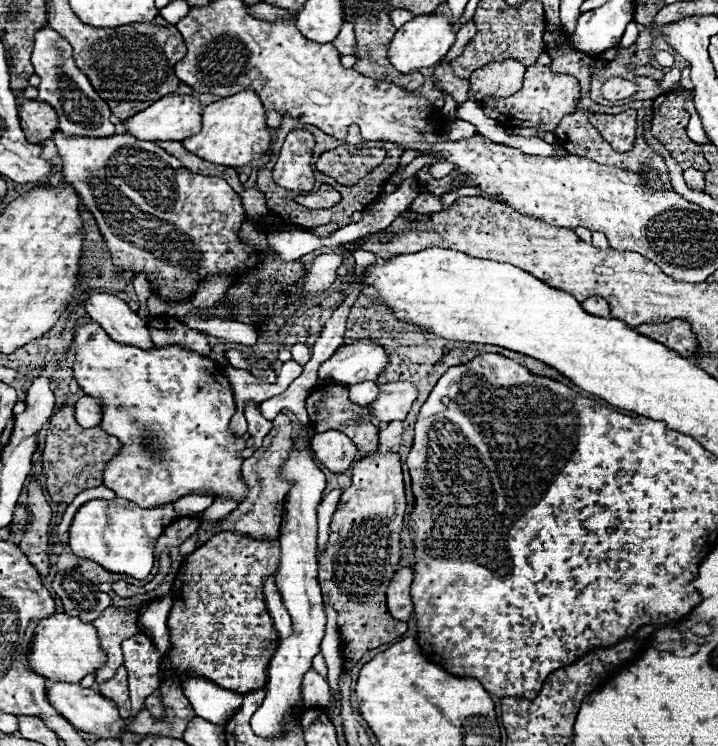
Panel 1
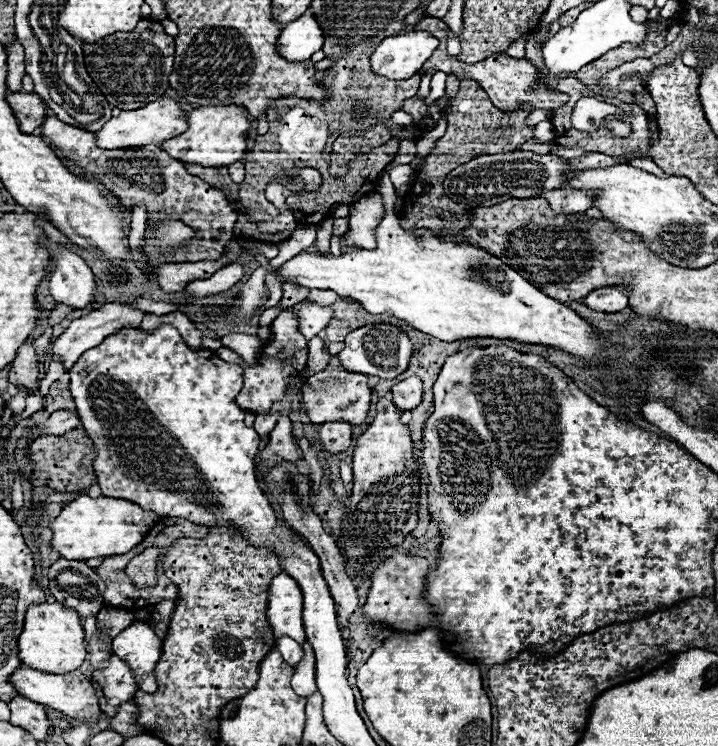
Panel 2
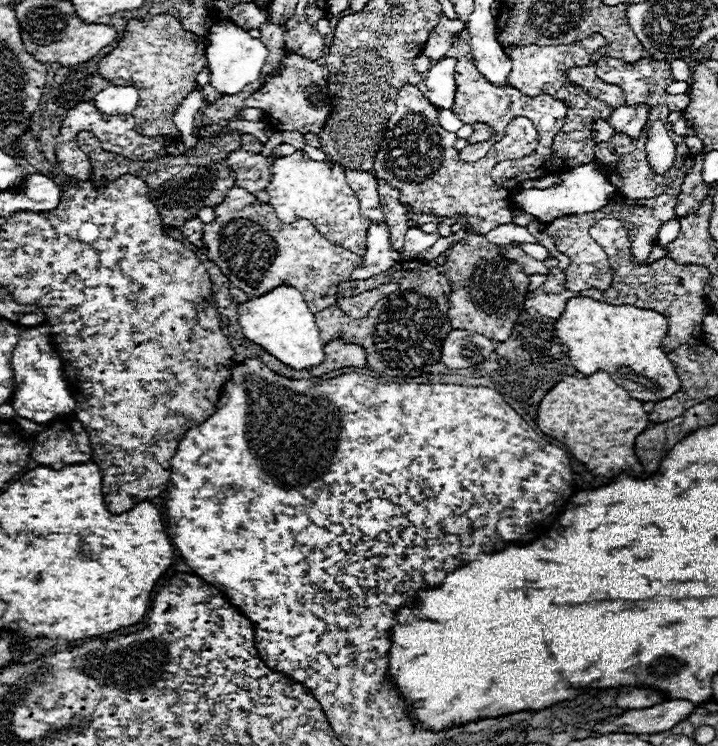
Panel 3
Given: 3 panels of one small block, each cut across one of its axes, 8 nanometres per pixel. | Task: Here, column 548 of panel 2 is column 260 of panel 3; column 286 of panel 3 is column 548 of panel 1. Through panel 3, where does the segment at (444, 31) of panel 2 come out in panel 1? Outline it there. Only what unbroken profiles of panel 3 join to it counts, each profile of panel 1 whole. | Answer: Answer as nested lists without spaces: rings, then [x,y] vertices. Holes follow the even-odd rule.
[[[542,54],[536,64],[528,66],[526,74],[524,74],[524,86],[520,92],[512,94],[510,98],[492,98],[488,102],[484,102],[484,114],[492,120],[504,122],[506,126],[522,126],[522,128],[538,128],[542,132],[554,132],[556,130],[556,122],[560,122],[560,118],[564,114],[572,114],[576,112],[578,104],[580,104],[580,86],[576,82],[576,78],[572,76],[564,76],[564,74],[554,74],[550,68],[550,56]]]

